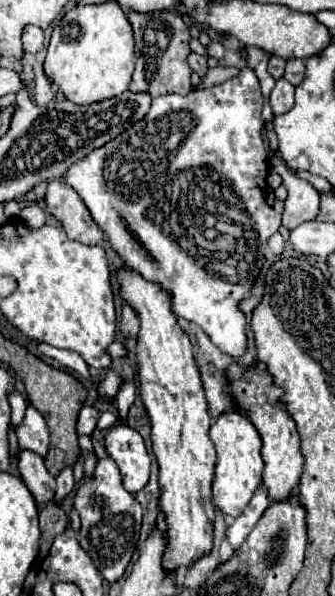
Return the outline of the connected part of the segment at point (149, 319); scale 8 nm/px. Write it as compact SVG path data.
M120 270L120 296L138 310L140 316L140 332L138 332L138 344L136 344L136 356L138 356L138 380L140 380L140 394L146 406L146 412L152 422L152 448L160 464L158 484L160 484L160 496L158 496L158 510L160 510L160 524L166 538L166 548L162 554L162 566L168 572L180 570L182 566L190 568L196 560L210 554L212 542L214 542L214 500L212 500L212 482L214 482L214 468L216 468L216 450L212 440L208 438L210 430L210 414L206 406L206 396L200 380L198 366L194 362L192 344L186 336L186 332L178 326L178 320L172 312L168 294L154 286L152 282L146 282L140 274L132 270Z

